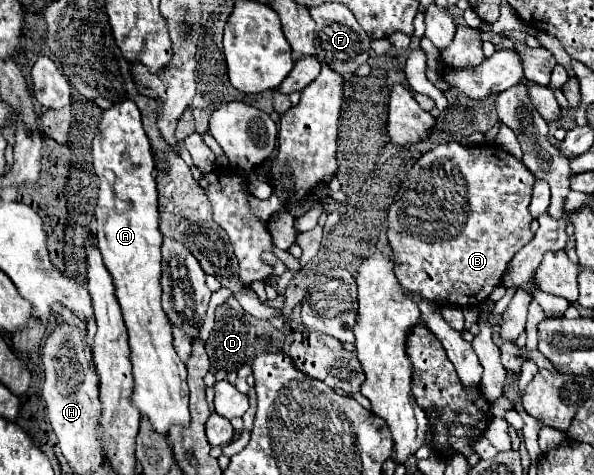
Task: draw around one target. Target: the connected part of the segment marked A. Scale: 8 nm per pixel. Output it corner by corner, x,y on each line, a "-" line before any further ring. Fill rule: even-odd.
122,101
114,103
110,109
102,113
102,119
98,121
98,131
92,141
92,169
96,177
100,179
100,191
98,191
98,205
94,211
96,217
96,241
98,249
102,253
102,261
106,269
110,271
116,287
116,299
122,309
124,325
128,329
128,345
130,345
130,361
132,361
132,375
134,375
134,395
132,403
138,407
142,415
146,415
160,435
166,435
172,425
186,427
190,423
188,413
188,387
186,387
186,365
180,361
172,347
172,329
170,321
166,319
166,313
160,305
160,243
162,235
158,231
158,191
156,191
156,177
154,173
154,157
150,151
150,141
142,129
140,111
134,105
134,101
-
106,171
112,171
114,181
108,181
-
118,197
122,201
130,201
132,207
126,213
116,213
112,199

